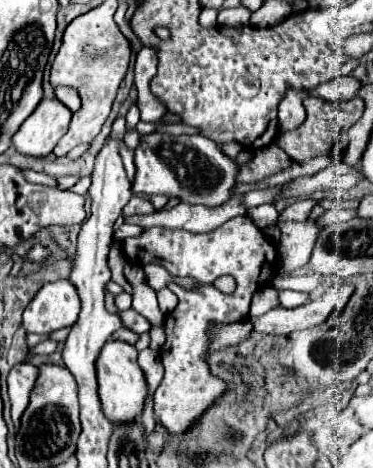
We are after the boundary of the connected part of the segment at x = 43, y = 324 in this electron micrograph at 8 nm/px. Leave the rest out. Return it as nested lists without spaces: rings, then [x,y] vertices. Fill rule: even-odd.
[[[69,279],[45,283],[27,305],[23,313],[23,327],[27,333],[53,333],[75,325],[79,309],[81,301]]]

